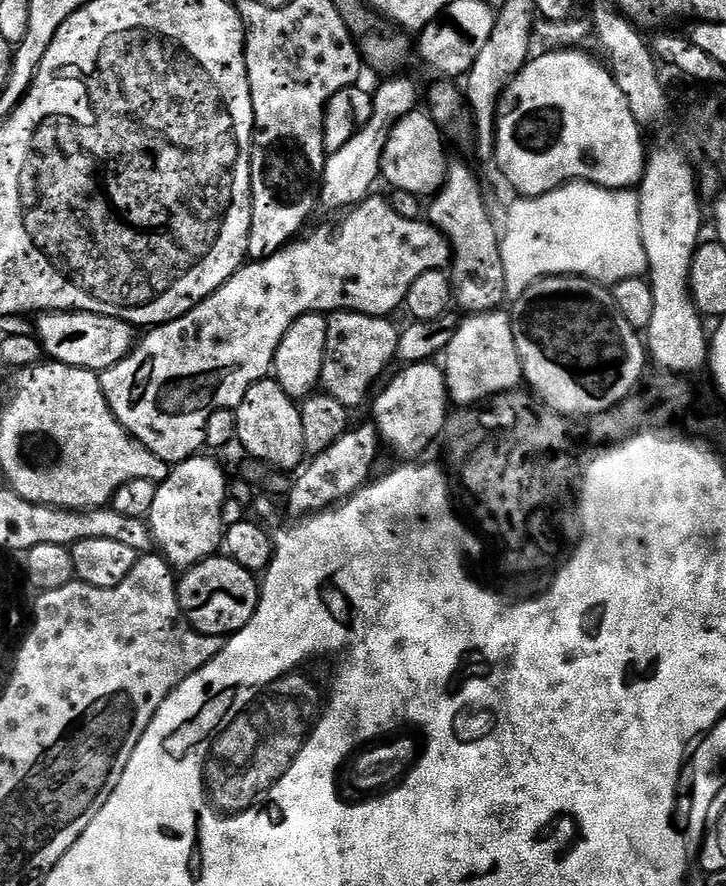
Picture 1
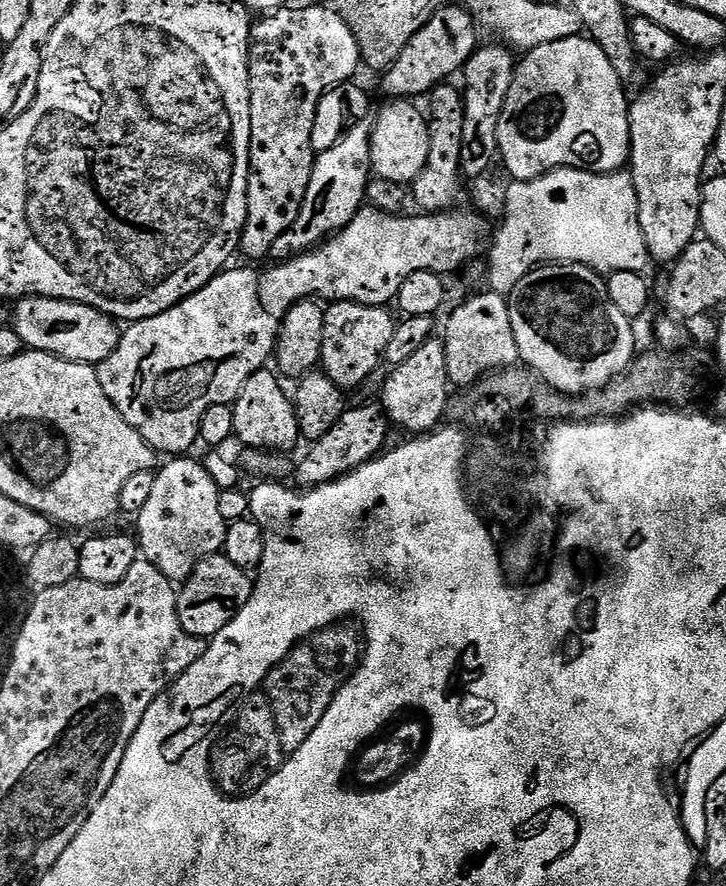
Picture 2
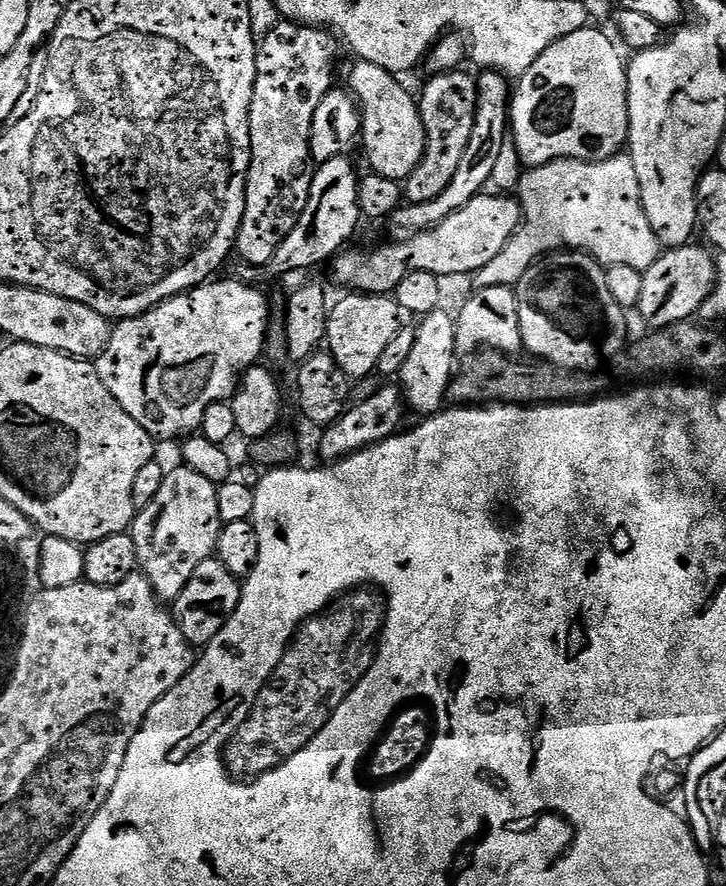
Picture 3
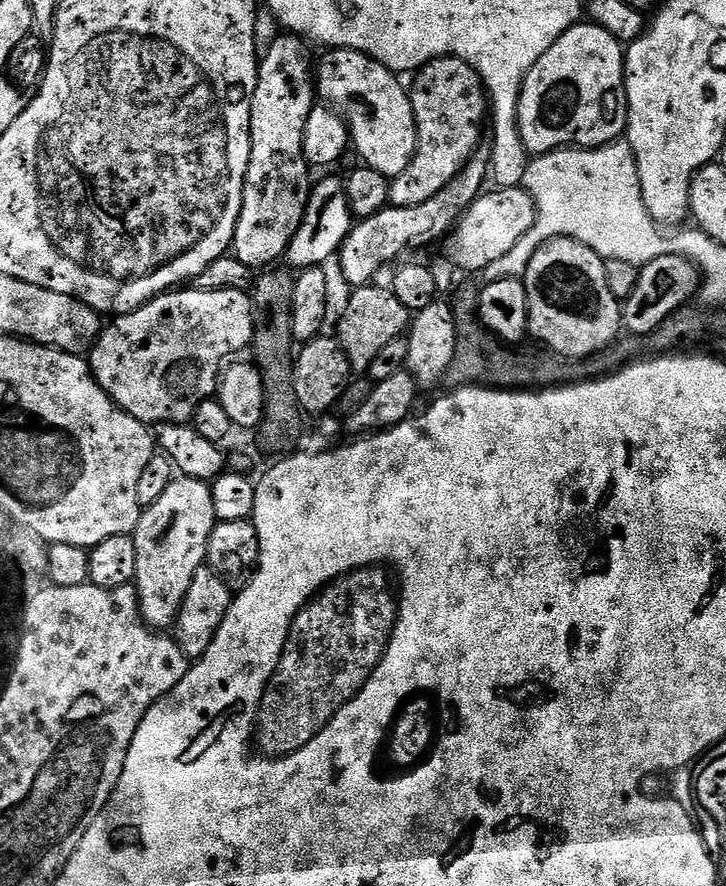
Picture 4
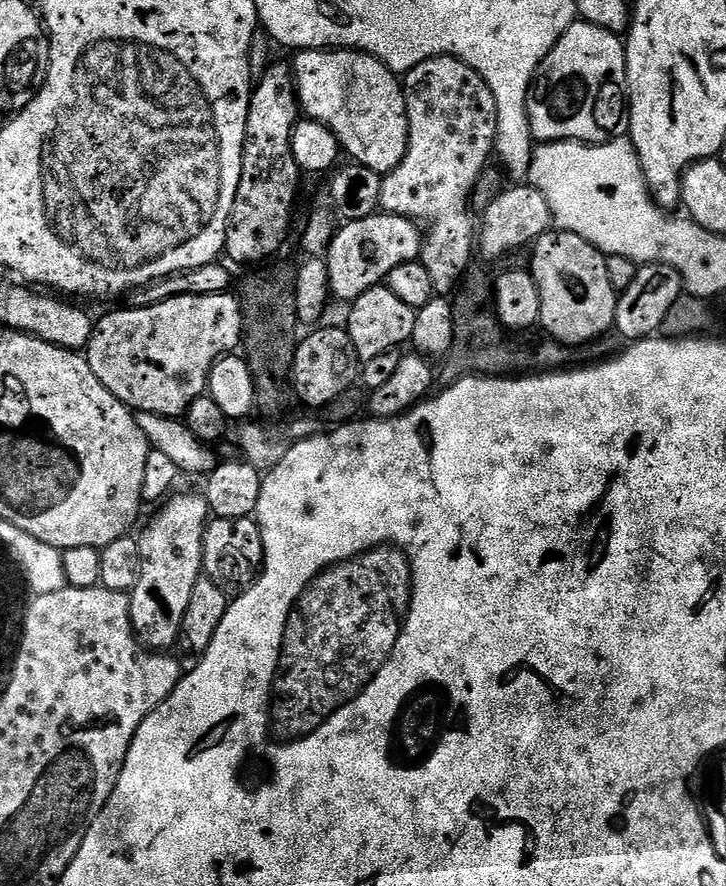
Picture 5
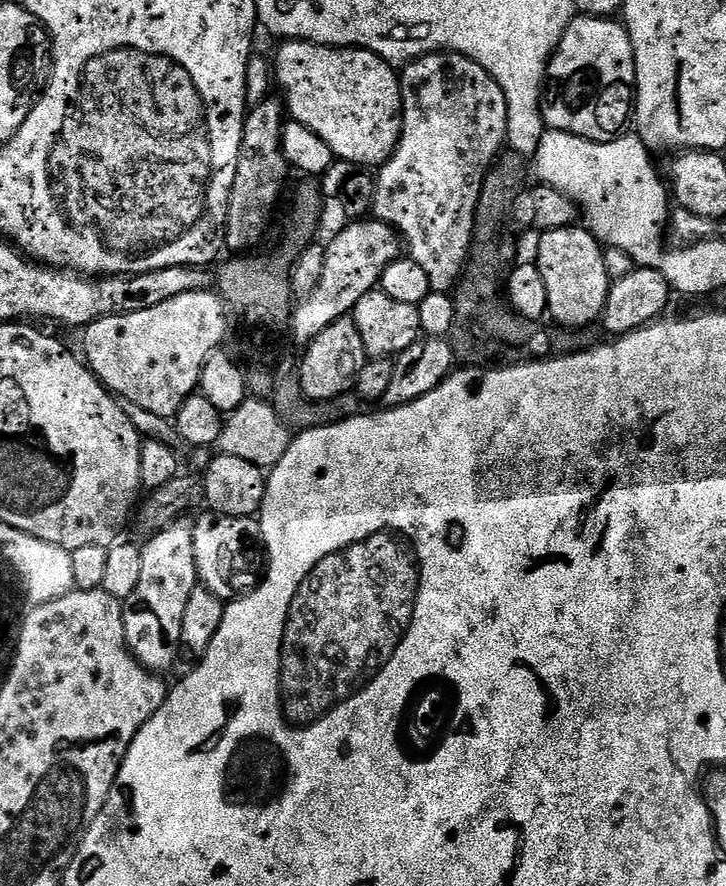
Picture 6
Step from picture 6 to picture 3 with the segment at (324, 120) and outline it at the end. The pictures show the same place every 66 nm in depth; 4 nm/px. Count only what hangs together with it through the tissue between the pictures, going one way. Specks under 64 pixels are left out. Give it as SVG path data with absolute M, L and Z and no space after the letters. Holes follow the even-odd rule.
M356 60L348 72L347 91L358 101L362 113L362 144L368 155L368 164L377 176L385 176L391 180L407 181L408 175L422 162L426 146L426 130L422 126L422 114L417 97L412 96L399 84L397 77L391 72L382 70L382 66L374 66L365 60Z

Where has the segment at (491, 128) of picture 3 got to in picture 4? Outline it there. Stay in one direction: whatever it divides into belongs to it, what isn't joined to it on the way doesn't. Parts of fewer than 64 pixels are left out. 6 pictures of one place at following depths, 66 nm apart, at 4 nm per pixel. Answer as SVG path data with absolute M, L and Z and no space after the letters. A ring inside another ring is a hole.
M482 142L466 162L464 169L446 187L439 188L434 198L418 206L389 206L370 218L353 223L352 233L344 239L344 245L338 253L341 274L352 283L352 286L371 285L375 281L372 279L387 264L395 265L403 252L408 252L411 248L424 248L443 236L445 239L465 210L485 191L491 171L492 145Z

